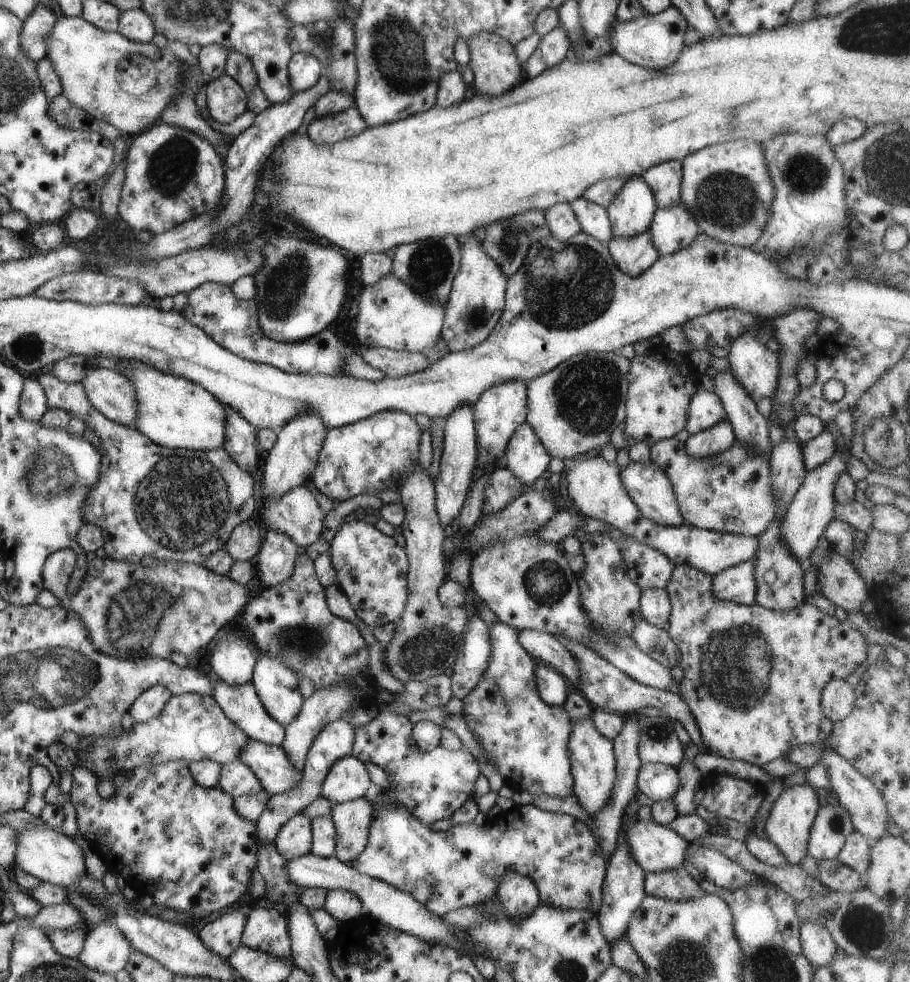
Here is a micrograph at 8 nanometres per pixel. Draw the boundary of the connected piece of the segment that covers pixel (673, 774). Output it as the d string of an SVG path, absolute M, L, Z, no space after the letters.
M640 763L636 776L636 787L652 802L672 799L679 790L676 767L661 763Z

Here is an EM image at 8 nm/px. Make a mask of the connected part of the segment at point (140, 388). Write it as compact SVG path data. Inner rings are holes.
M134 360L117 362L119 374L131 382L135 390L137 416L135 429L151 442L170 449L215 450L225 442L225 410L202 386L163 374L161 370Z

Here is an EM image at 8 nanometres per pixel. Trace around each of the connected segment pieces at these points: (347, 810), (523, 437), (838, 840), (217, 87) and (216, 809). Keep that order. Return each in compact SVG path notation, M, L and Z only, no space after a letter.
M366 796L332 804L329 818L336 834L334 857L346 865L365 848L373 808Z
M525 421L511 434L505 446L502 465L509 468L509 472L519 478L519 482L523 482L523 486L528 489L547 470L549 459L550 456L538 441L537 434Z
M839 803L821 806L811 823L806 854L817 861L836 858L851 831L849 814Z
M227 74L206 84L206 106L214 125L227 124L246 110L246 92Z
M176 760L158 765L146 762L145 764L141 764L141 766L135 766L133 770L129 770L129 778L127 780L121 778L121 774L117 774L117 778L113 778L115 794L109 800L103 800L98 796L94 788L97 778L89 770L75 765L71 770L71 775L73 780L68 795L69 802L72 802L73 808L75 808L77 830L79 830L81 836L88 842L89 848L103 861L106 870L110 871L113 875L122 876L126 884L131 886L135 891L140 890L140 894L151 893L153 906L171 908L171 910L175 910L179 914L187 914L189 918L193 918L193 922L202 923L204 920L222 912L223 908L227 908L229 904L233 904L233 902L245 894L247 884L250 882L251 877L256 874L256 844L258 843L256 839L256 824L243 820L235 812L233 800L229 794L225 794L218 787L203 788L195 784L188 769L188 762Z

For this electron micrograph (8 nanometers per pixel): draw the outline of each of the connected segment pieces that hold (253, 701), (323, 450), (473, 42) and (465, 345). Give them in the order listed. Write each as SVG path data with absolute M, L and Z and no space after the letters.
M212 672L208 675L213 682L211 697L247 738L273 746L279 746L283 742L284 726L277 724L266 713L250 682L243 686L229 686Z
M398 410L376 412L369 418L330 428L323 437L311 482L335 505L357 494L377 496L385 490L398 493L396 483L400 483L417 462L421 433L412 416Z
M477 32L466 41L466 44L469 51L469 61L466 66L473 73L472 85L476 94L493 98L495 94L501 94L505 90L513 88L525 77L523 68L515 57L514 46L497 34Z
M471 232L457 238L461 246L461 260L444 305L443 326L440 332L449 353L472 349L489 336L504 308L506 290L505 275L501 274L493 260L483 254L477 236L473 236Z

